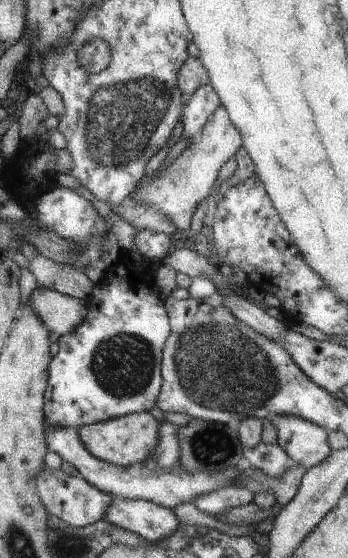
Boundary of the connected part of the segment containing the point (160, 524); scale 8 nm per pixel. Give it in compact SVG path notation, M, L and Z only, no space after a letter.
M115 496L101 519L151 542L169 537L180 525L172 509L150 501Z

